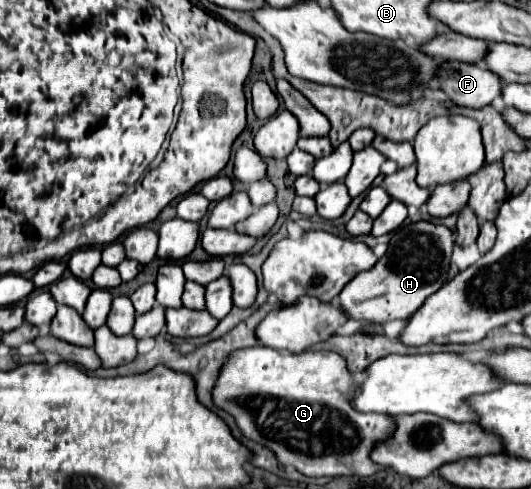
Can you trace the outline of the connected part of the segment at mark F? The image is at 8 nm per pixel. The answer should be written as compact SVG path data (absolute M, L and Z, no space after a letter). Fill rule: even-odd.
M441 60L435 74L439 88L457 106L481 108L491 104L501 94L499 76L479 64Z

